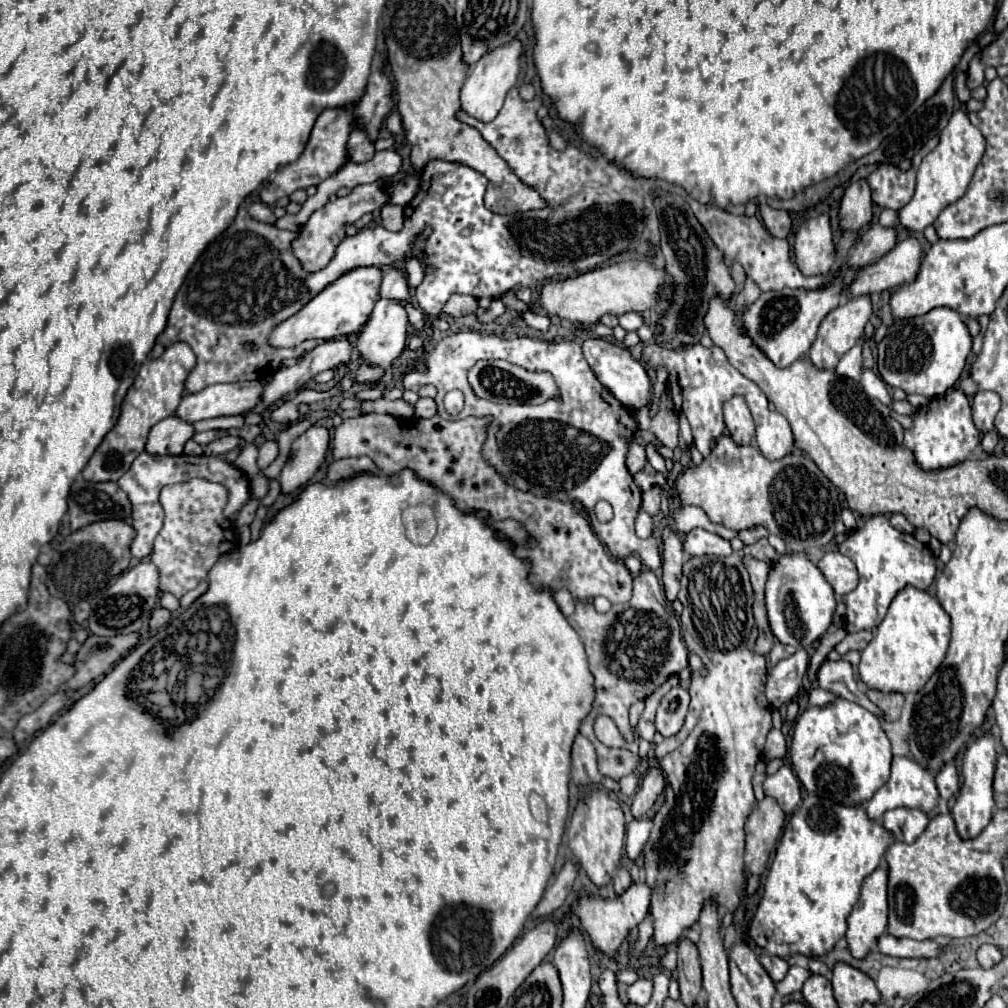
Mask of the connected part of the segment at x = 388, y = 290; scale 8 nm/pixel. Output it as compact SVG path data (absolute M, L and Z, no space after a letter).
M390 268L380 284L380 296L388 300L398 300L402 306L408 304L410 294L408 294L408 284L404 280L404 272L400 268Z

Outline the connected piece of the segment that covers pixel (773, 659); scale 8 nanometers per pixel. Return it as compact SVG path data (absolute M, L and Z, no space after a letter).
M776 642L776 644L772 646L770 654L768 654L768 664L770 664L770 666L774 666L774 664L778 664L778 660L784 660L784 658L792 656L794 652L796 652L796 648L794 648L794 646L786 646L786 644Z

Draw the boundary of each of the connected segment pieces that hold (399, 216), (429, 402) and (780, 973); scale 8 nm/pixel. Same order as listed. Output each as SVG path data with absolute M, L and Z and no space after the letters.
M385 204L381 209L381 224L389 231L400 231L403 228L404 208L398 205Z
M420 398L414 406L414 416L416 418L430 418L436 414L436 404L432 398Z
M762 954L760 956L760 964L764 966L764 970L770 974L770 978L774 982L780 982L786 976L786 972L788 972L788 962L784 958L780 958L780 956Z

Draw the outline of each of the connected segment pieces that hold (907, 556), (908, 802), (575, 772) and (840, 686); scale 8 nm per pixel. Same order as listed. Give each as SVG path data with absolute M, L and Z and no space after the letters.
M870 516L862 528L848 534L848 538L840 544L838 550L856 564L860 574L860 584L852 592L842 596L842 602L846 604L844 626L848 632L874 630L878 626L876 600L882 592L880 588L888 588L884 584L894 582L894 592L908 584L926 590L936 576L936 562L932 550L926 544L920 544L912 534L904 534L892 528L886 516Z
M894 756L892 768L890 768L890 778L882 788L878 788L874 792L874 796L870 798L870 804L866 802L866 812L872 820L878 820L886 810L900 808L900 806L930 812L936 806L936 800L938 800L938 790L936 790L936 784L934 784L934 774L910 756Z
M582 734L576 736L574 746L572 746L572 780L576 784L602 784L606 790L618 792L620 786L618 782L602 776L596 766L596 752L590 740L586 740Z
M824 660L822 666L818 668L818 686L822 690L834 692L850 702L858 702L862 706L866 706L872 714L876 714L880 720L884 718L882 710L874 704L870 704L862 692L858 692L858 680L854 676L854 670L848 662L840 660L840 662L832 662L832 660Z

